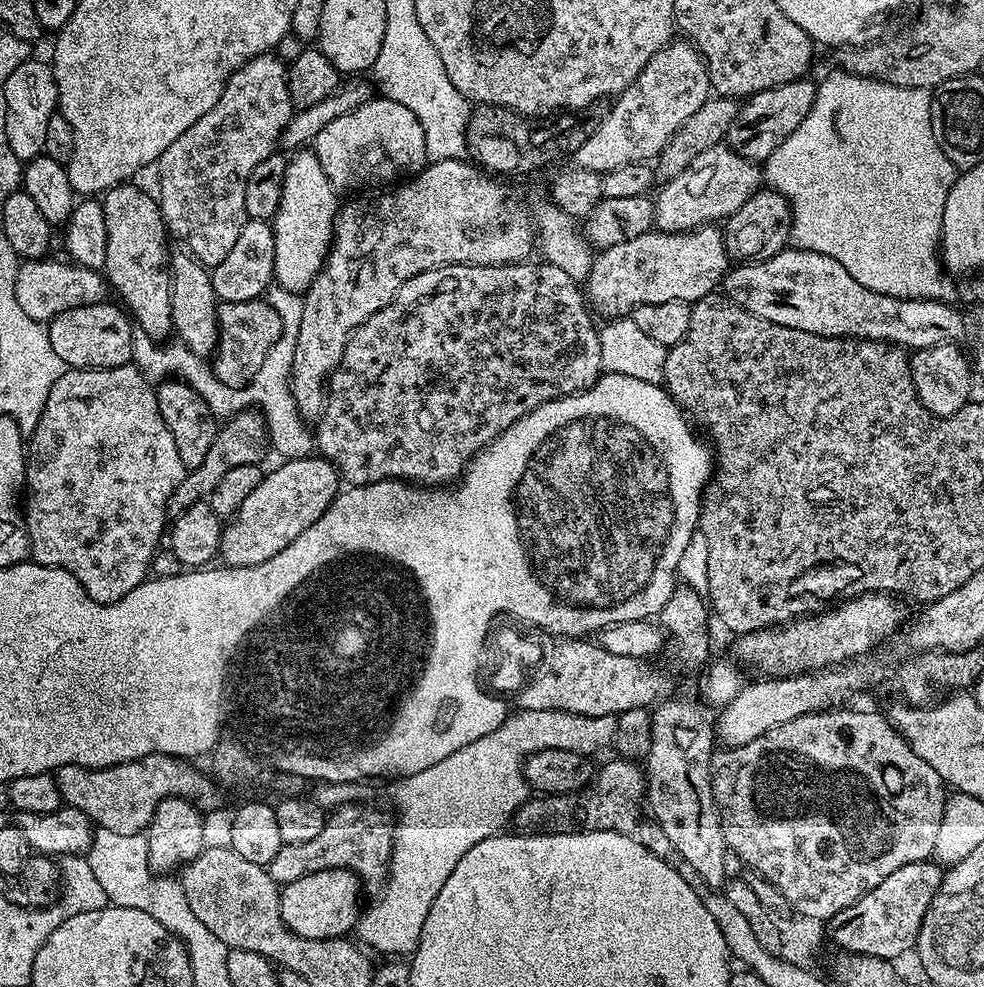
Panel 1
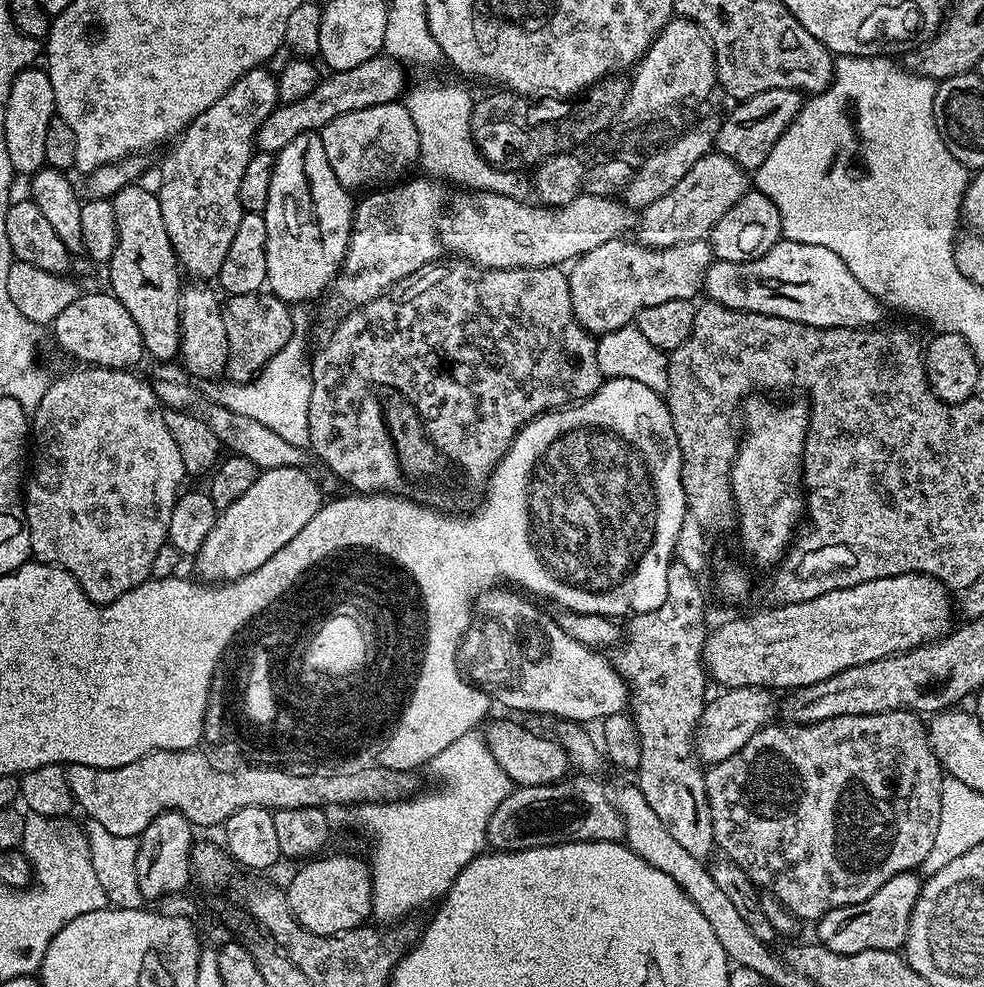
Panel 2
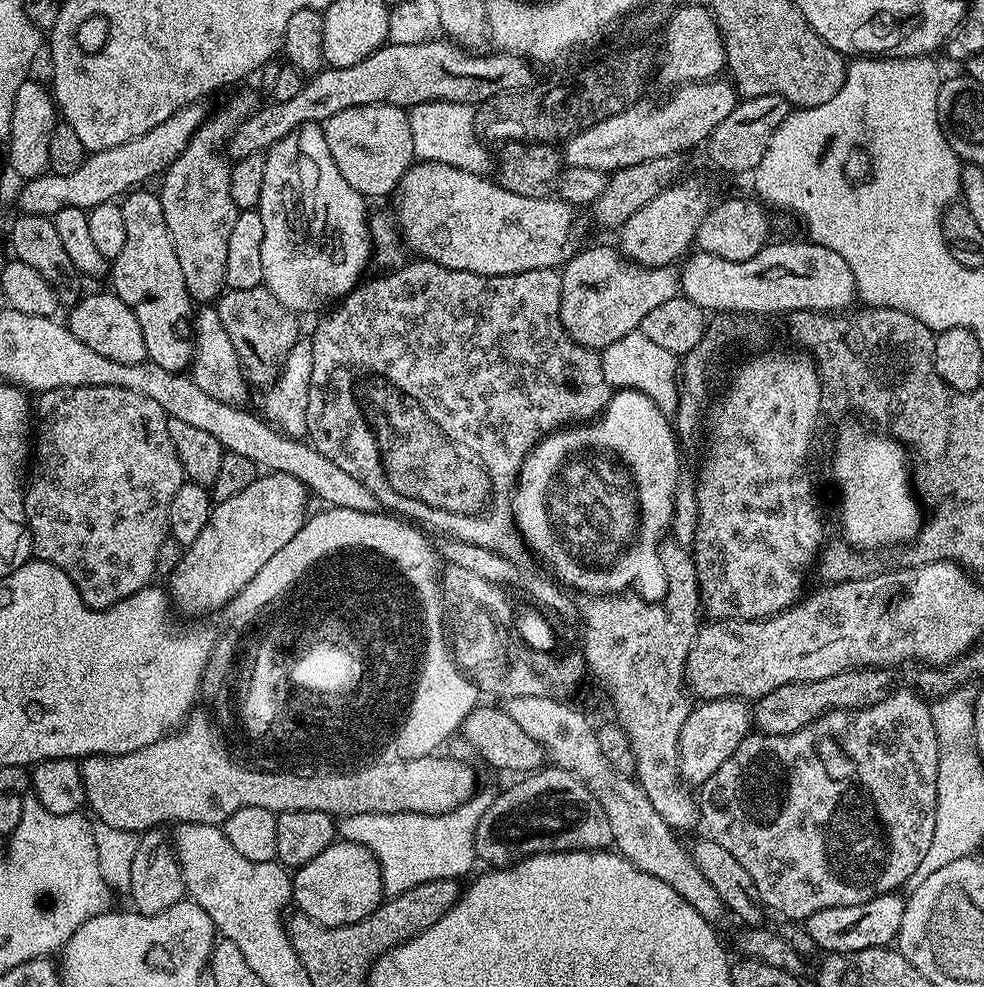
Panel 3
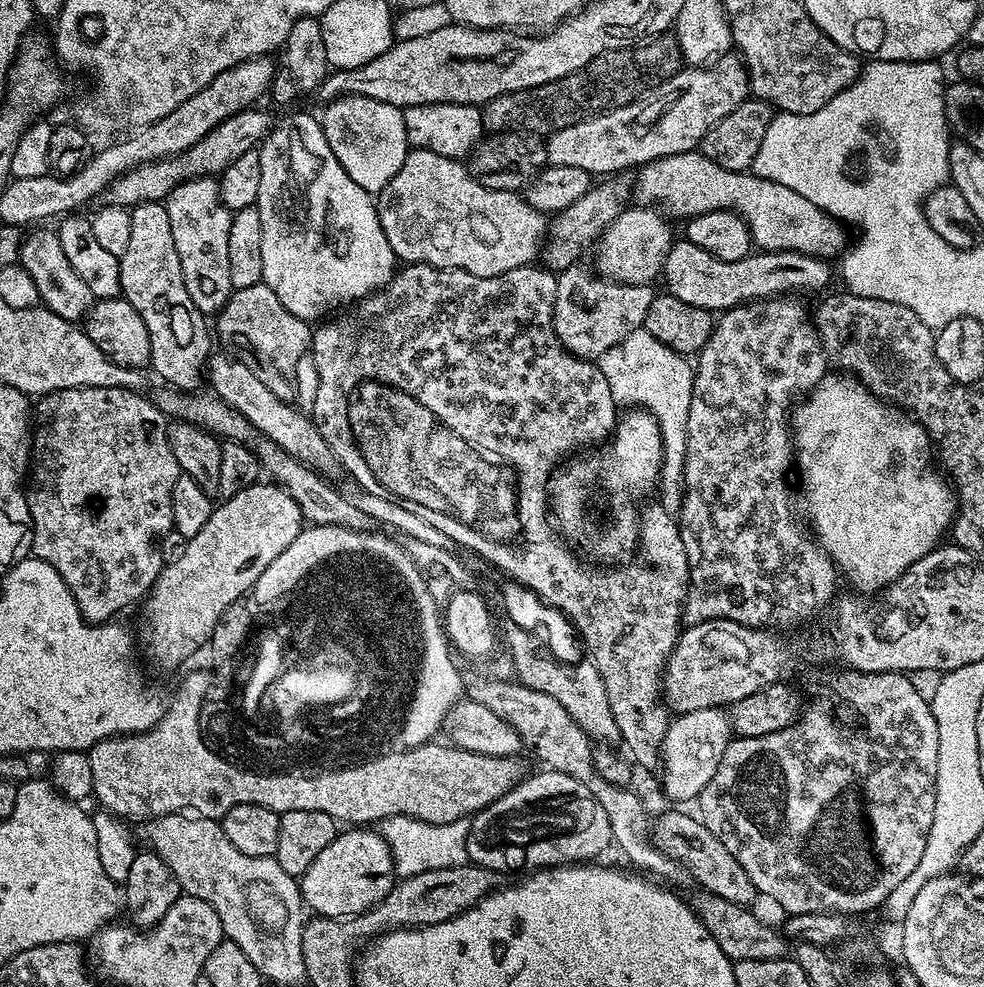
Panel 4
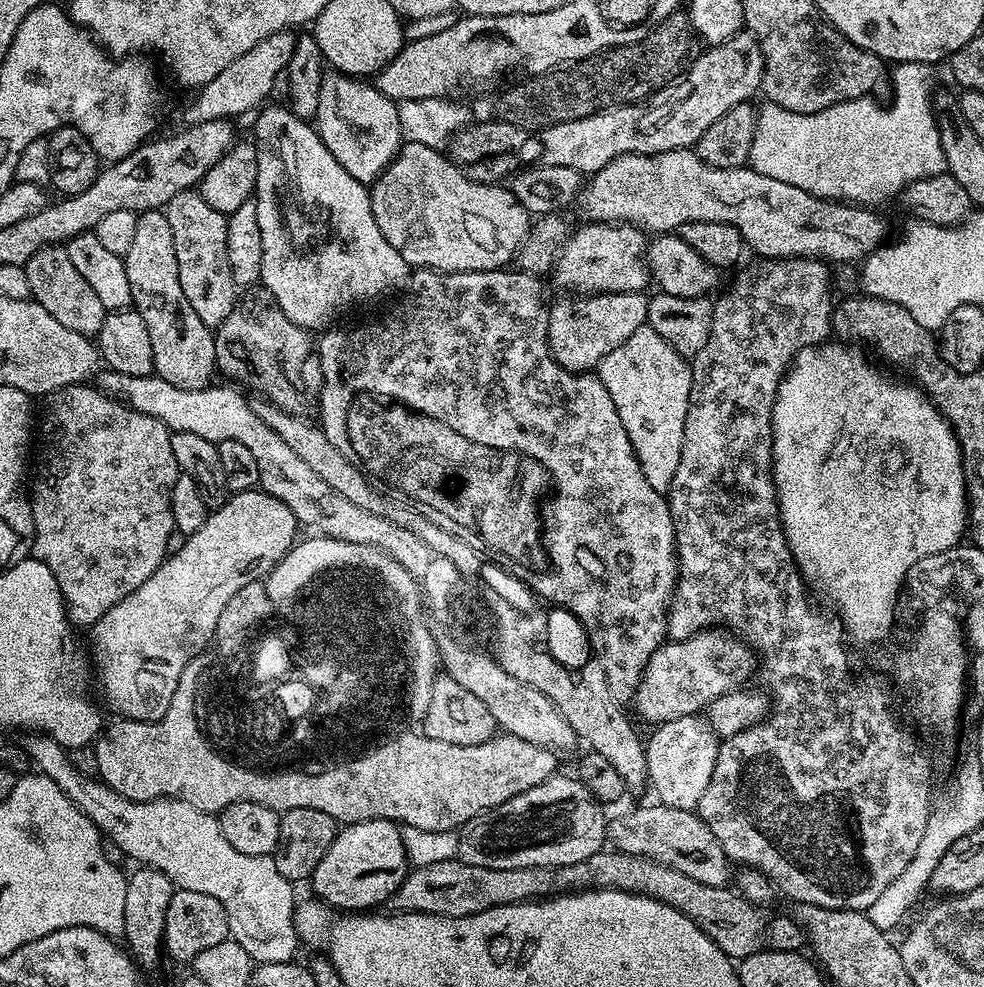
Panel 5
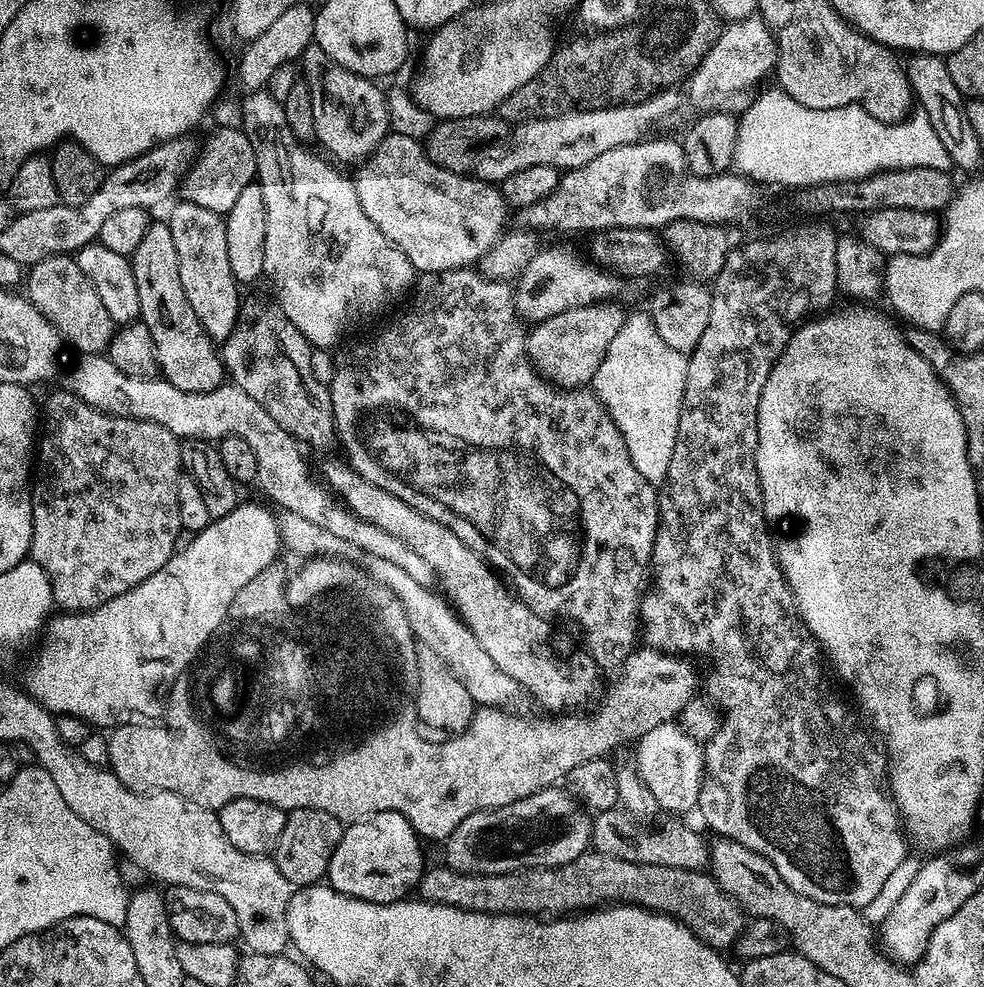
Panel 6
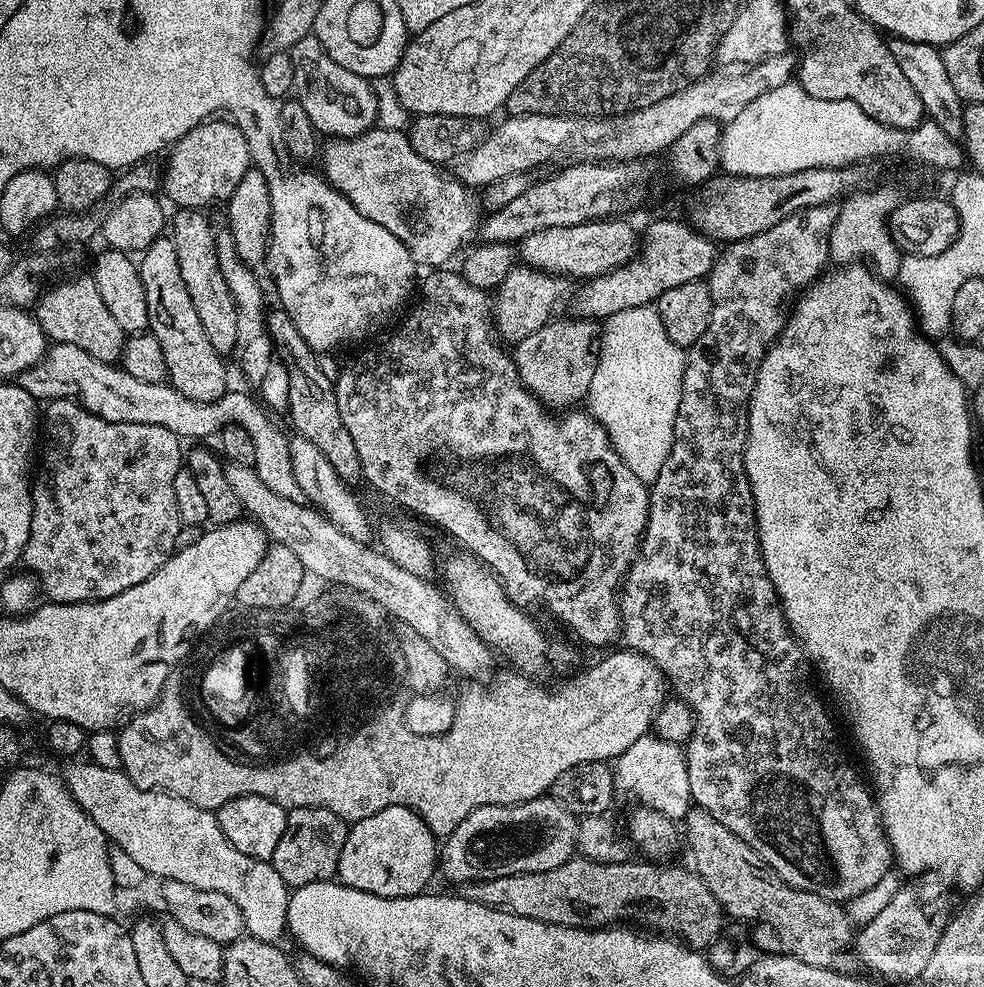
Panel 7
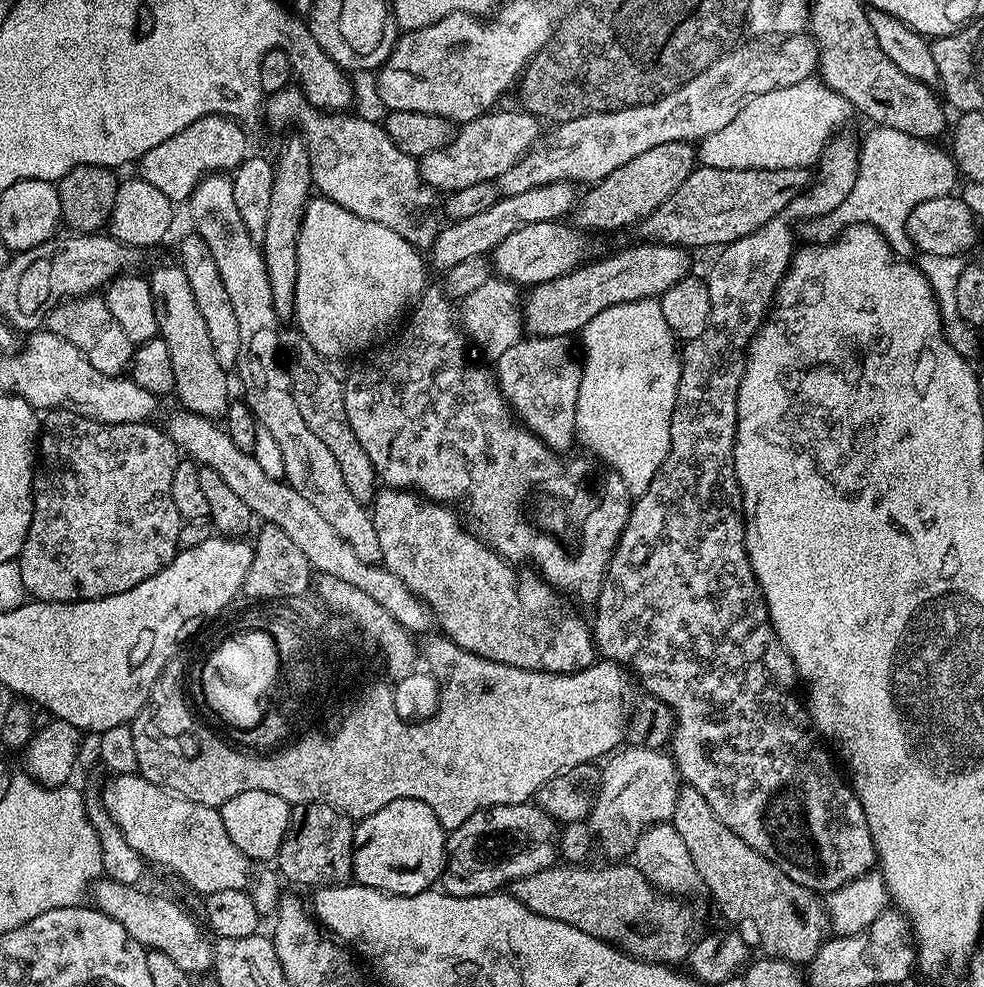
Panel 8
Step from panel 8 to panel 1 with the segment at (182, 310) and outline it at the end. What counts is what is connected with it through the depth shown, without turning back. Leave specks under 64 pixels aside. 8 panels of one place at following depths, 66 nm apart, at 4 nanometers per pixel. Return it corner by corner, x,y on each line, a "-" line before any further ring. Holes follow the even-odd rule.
136,182
116,184
103,193
106,214
106,262
102,272
111,289
124,301
134,324
155,338
168,338
172,330
172,279
168,277
170,233
164,226
160,202

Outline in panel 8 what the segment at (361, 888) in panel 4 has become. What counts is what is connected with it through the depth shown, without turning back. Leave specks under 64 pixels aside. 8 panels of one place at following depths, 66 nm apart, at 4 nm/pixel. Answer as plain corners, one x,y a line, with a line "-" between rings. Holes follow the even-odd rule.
398,798
382,810
370,814
359,821
354,828
352,843
352,875
355,883
365,884
390,896
413,896
429,891
432,884
444,875
444,850
446,847
446,829
440,825
440,819
418,798

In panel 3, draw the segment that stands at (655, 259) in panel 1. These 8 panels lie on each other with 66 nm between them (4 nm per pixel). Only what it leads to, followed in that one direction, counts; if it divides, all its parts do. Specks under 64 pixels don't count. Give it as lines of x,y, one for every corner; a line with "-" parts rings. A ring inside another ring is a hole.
596,244
581,252
579,249
560,272
562,326
574,342
593,350
603,350
610,342
618,342
618,338
626,338
626,334
637,331
642,318
646,318
654,306
670,302
670,298
680,292
680,278
675,267
643,268
625,259
613,245
612,248
608,244

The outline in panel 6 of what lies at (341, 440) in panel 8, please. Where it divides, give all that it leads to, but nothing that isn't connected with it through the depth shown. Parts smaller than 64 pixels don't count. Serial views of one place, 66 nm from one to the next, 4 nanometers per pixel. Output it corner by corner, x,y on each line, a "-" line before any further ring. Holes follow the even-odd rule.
252,296
248,300
247,297
240,305
236,327
219,345
218,351
227,379
246,390
246,394
250,394
254,402
264,405
270,418
274,418
274,422
278,422
282,430
286,430
304,446
310,444
314,448
337,447
336,423
328,393
329,385
314,378
314,371
311,369
313,347
302,334
302,330
298,330
298,326
294,326
294,322
286,318
275,299
263,300
260,296

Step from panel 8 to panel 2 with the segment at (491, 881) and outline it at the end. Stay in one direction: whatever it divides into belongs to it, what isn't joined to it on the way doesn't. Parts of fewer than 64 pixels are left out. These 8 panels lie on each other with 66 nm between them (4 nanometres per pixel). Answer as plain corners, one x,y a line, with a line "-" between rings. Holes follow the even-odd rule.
591,775
574,776
557,784
513,787
512,793
502,800
502,806
490,816
487,847
498,852
517,852
583,840
623,841
624,819
616,811
610,792

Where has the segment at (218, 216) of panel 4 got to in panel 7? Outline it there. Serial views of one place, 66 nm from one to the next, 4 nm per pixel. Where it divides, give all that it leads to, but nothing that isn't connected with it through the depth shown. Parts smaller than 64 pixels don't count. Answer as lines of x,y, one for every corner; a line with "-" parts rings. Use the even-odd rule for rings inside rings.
182,208
170,220
170,235
174,242
174,251
178,254
178,266
182,266
182,282
186,282
186,291
194,301
194,310
202,326
206,326
206,334
214,350
228,358
236,351
236,307
234,298
226,286
226,278
222,278
222,270
218,266
216,253
216,232
208,225
203,211
194,208

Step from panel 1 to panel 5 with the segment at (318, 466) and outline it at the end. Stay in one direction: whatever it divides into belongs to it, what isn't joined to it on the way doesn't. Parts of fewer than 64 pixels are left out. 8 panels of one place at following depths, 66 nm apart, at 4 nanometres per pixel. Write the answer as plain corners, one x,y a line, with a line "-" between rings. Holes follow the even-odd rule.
263,490
231,493
221,508
211,509
206,522
188,537
186,546
178,554
165,558
162,566
158,566
134,594
122,598
118,606
110,606
91,629
90,656
94,661
95,679
96,676
100,679
100,688
104,691
103,703
108,703
117,717
126,720
163,719
182,670
197,659
195,656
207,644
209,647
213,643
214,625
220,610
242,590
242,586
267,577
273,566
292,549
297,539
296,531
298,525
294,514
290,514
290,506

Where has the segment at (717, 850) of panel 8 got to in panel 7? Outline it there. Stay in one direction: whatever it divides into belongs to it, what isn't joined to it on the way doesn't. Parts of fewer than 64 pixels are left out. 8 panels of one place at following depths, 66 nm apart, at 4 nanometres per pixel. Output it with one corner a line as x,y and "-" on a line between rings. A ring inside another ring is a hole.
693,807
686,817
687,824
686,844
688,840
695,872
710,886
710,894
718,898
733,921
754,926
752,940
761,953
793,956
810,966
831,968
847,948
849,951
854,921
843,903
791,888
738,834
726,830
705,808

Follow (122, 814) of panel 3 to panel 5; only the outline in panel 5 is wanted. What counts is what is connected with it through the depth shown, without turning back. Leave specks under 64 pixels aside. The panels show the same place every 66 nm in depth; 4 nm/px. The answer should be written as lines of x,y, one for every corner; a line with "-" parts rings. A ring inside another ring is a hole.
190,663
182,670
180,681
174,690
174,698
170,698
170,706
166,710
163,719
145,722
142,720
116,718
113,719
113,724
111,721
111,723
101,731
100,735
96,737
94,741
94,751
96,754
95,771
98,773
99,779
103,780
106,786
110,786
115,792
130,800
159,800
161,798
181,800
190,806
194,806
198,810
211,812
213,814
219,814
223,808
230,806
234,802
258,802
258,806
270,806
275,810
275,812
281,814
289,812
290,810
322,810
322,814
330,814
330,818
334,818
341,825
357,824
363,820
391,820
404,828
434,830
435,832
451,832
461,828
462,825
464,825
470,818
474,818
478,815
479,812
484,812
487,808
498,806
502,802
506,802
510,798
514,798
518,794
522,794
526,790
538,786
538,782
550,779
557,771
557,753
546,750
542,746
534,746
530,742
526,742
517,736
497,734
491,736
491,738
486,742
478,742
478,746
454,746
446,738
431,740
428,734
423,734
420,737
417,735
407,736
407,738
401,740
399,744
389,744
387,748
381,748
379,752
375,752
375,755
368,756
368,759
360,760
359,764
349,765
348,769
342,768
324,776
255,776
249,773
242,773
239,769
232,768
231,765
224,764
220,760
217,760
216,756
214,756
212,752
209,752
208,748
204,746
203,741
200,740
200,736
198,736
196,732
196,725
192,724
192,720
184,718
184,716
192,716
192,703
190,702
193,701
193,695
198,690
196,679
200,676
200,672
196,667
197,665
195,663
-
168,736
170,736
170,738
172,738
172,736
174,736
174,738
176,738
176,736
182,738
182,744
168,744

